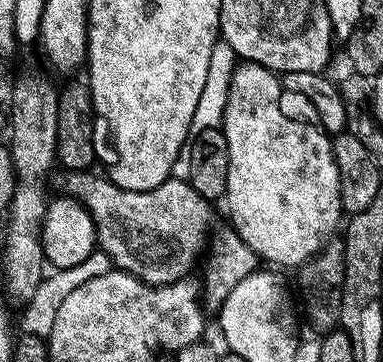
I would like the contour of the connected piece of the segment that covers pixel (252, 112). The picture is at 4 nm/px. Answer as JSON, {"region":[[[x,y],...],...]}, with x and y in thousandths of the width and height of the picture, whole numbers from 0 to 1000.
{"region":[[[624,171],[616,180],[614,202],[598,210],[577,345],[598,403],[587,566],[603,583],[601,627],[640,669],[640,680],[666,693],[679,721],[700,718],[700,732],[770,746],[843,691],[854,666],[877,649],[885,605],[890,619],[901,597],[885,533],[885,472],[864,412],[869,387],[820,340],[791,345],[739,312],[728,273],[742,273],[744,257],[721,202],[679,177]]]}

